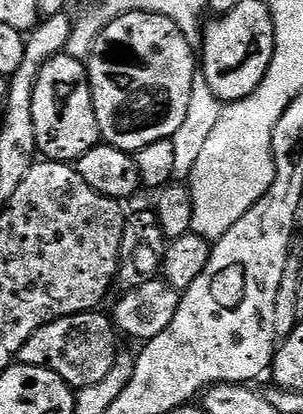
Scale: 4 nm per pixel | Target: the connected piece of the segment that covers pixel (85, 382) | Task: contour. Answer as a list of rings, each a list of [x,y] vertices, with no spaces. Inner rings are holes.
[[[101,309],[84,311],[43,325],[43,329],[27,337],[23,349],[19,349],[17,354],[17,363],[51,369],[51,373],[63,377],[67,386],[74,389],[99,385],[99,381],[115,369],[119,354],[119,332],[112,318],[103,312]]]

